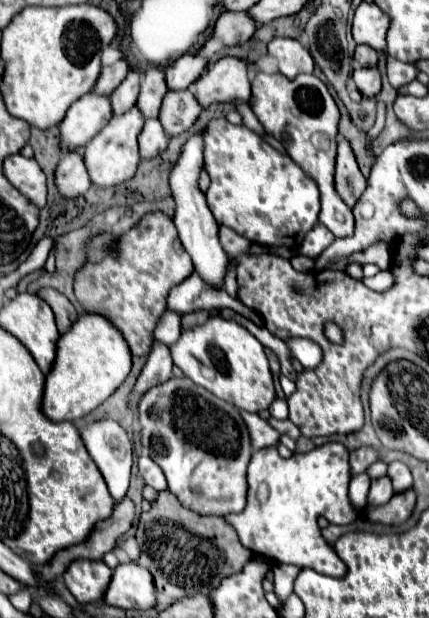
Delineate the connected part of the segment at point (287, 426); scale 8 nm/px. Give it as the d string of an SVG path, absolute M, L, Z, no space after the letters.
M270 417L268 419L268 423L276 429L276 431L280 431L280 433L286 433L286 435L290 435L292 439L298 439L300 437L300 431L298 431L298 427L292 423L292 421L278 421L278 419L274 419L274 417Z

